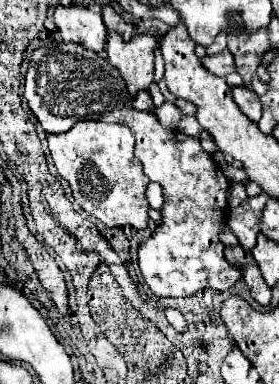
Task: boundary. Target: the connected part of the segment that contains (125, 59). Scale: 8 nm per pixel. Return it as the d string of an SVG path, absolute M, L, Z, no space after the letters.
M116 32L108 34L108 62L124 78L130 96L136 96L138 90L148 90L148 86L152 84L156 46L158 42L152 34L132 36L130 42L124 42Z

